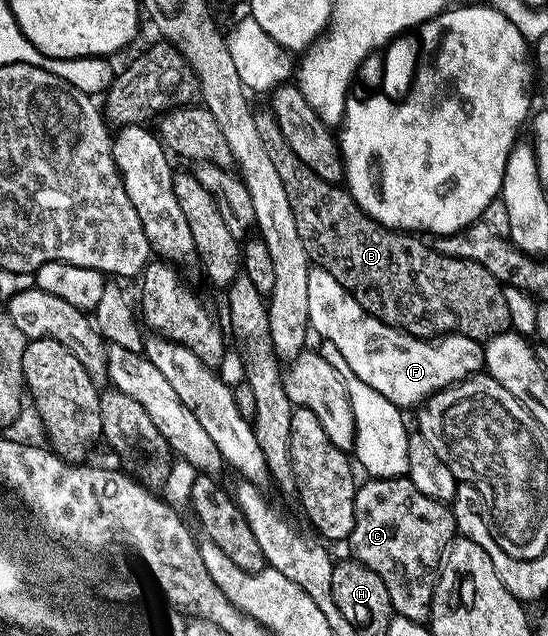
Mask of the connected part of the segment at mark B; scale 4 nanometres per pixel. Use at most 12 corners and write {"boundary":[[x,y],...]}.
{"boundary":[[255,116],[308,257],[386,325],[513,326],[482,265],[370,218]]}

